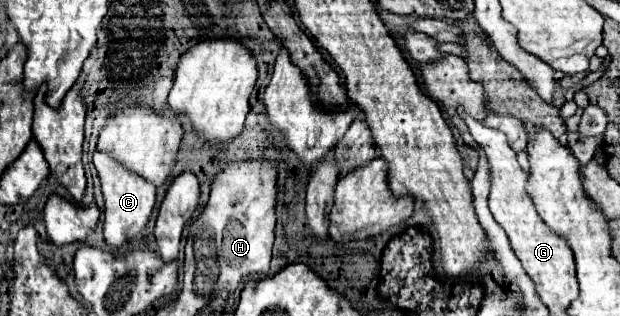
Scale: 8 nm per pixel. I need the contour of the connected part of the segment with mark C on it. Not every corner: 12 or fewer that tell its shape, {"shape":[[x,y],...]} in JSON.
{"shape":[[94,153],[104,241],[114,249],[144,233],[152,183]]}

